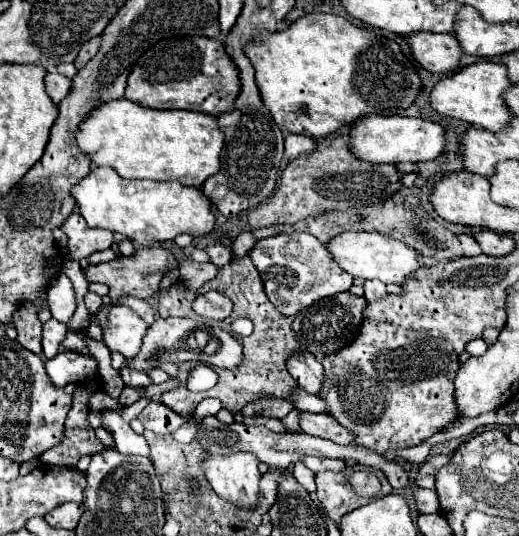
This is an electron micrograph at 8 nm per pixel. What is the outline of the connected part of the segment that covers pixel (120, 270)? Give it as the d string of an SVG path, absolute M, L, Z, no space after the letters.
M144 247L138 249L130 257L118 257L108 263L90 265L86 271L86 279L90 283L106 283L110 287L110 299L118 301L124 295L134 295L140 299L148 299L158 291L162 277L168 273L168 251L158 247Z

